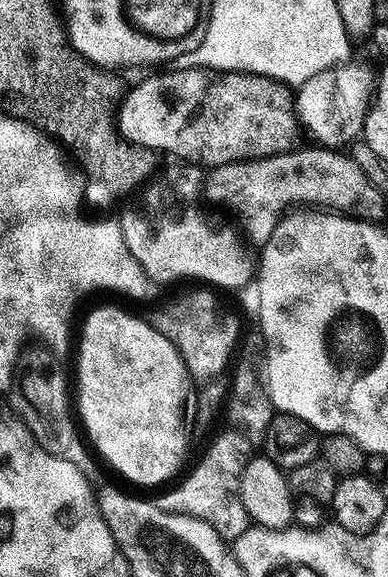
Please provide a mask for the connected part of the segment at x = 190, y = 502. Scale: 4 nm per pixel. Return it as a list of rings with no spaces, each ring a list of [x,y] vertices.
[[[218,430],[208,440],[209,448],[202,453],[201,460],[190,469],[189,476],[178,487],[170,486],[165,489],[170,491],[163,492],[155,499],[157,507],[167,513],[179,513],[195,517],[199,521],[207,521],[207,525],[211,525],[211,529],[215,529],[215,533],[219,533],[227,541],[239,538],[251,526],[247,509],[243,509],[243,501],[239,497],[241,474],[251,458],[251,440],[244,431],[232,430]]]

